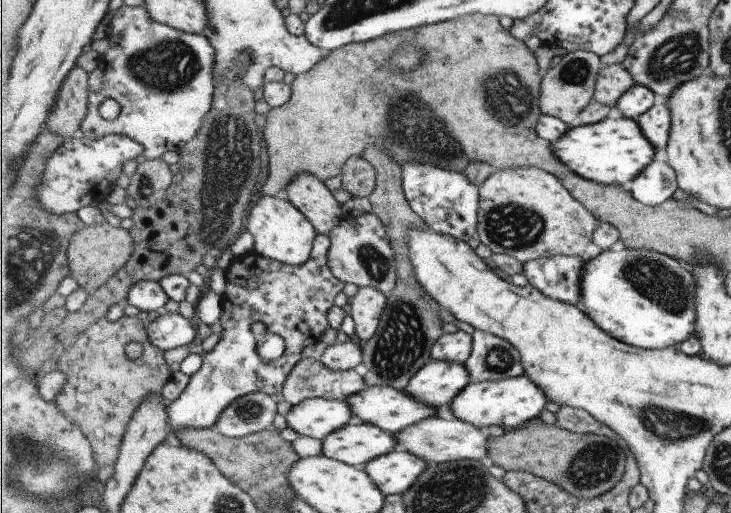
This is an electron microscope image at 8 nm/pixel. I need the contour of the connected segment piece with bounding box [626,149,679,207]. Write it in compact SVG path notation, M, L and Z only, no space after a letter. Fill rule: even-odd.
M661 149L656 160L626 187L642 204L661 206L678 192L675 170L668 164L667 152Z

